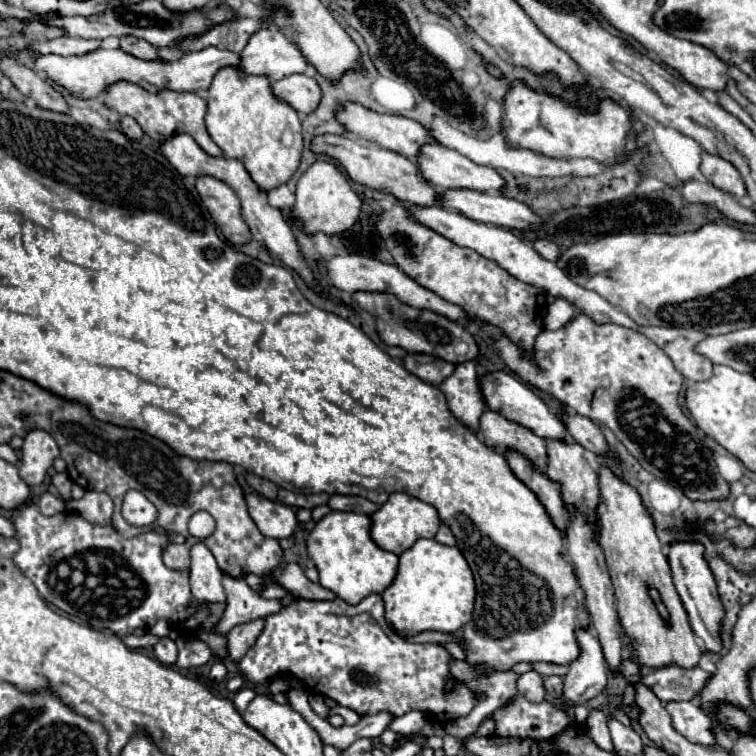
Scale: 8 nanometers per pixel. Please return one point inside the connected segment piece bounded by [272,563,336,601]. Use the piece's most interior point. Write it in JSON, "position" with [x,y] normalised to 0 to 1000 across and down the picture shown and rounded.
{"position":[385,763]}

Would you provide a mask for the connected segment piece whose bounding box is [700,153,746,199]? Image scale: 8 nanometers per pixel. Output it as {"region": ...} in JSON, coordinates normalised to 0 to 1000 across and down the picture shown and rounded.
{"region":[[[929,202],[926,226],[944,247],[950,247],[976,263],[987,261],[987,245],[981,239],[976,224],[968,216],[958,213],[955,208],[942,205],[942,202]]]}

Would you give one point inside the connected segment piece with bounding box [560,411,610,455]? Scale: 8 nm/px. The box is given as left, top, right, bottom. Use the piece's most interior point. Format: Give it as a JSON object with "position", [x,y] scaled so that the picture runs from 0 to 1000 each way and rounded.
{"position":[779,575]}

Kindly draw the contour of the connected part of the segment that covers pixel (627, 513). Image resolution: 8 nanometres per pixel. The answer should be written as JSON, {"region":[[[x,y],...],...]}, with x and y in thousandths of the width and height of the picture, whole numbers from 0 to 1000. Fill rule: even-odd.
{"region":[[[804,615],[791,620],[794,628],[794,665],[788,671],[788,697],[791,716],[799,726],[802,745],[807,753],[807,763],[815,782],[815,808],[820,827],[825,829],[828,843],[836,851],[839,872],[844,880],[873,885],[873,880],[905,880],[905,885],[915,885],[923,880],[929,869],[929,858],[921,848],[921,840],[910,824],[910,811],[894,784],[889,771],[889,758],[884,739],[876,729],[876,718],[868,708],[865,687],[849,665],[849,657],[841,644],[831,642],[823,631],[812,628]],[[857,776],[873,782],[878,800],[886,811],[886,827],[876,821],[870,813],[865,795],[857,787]]]}

